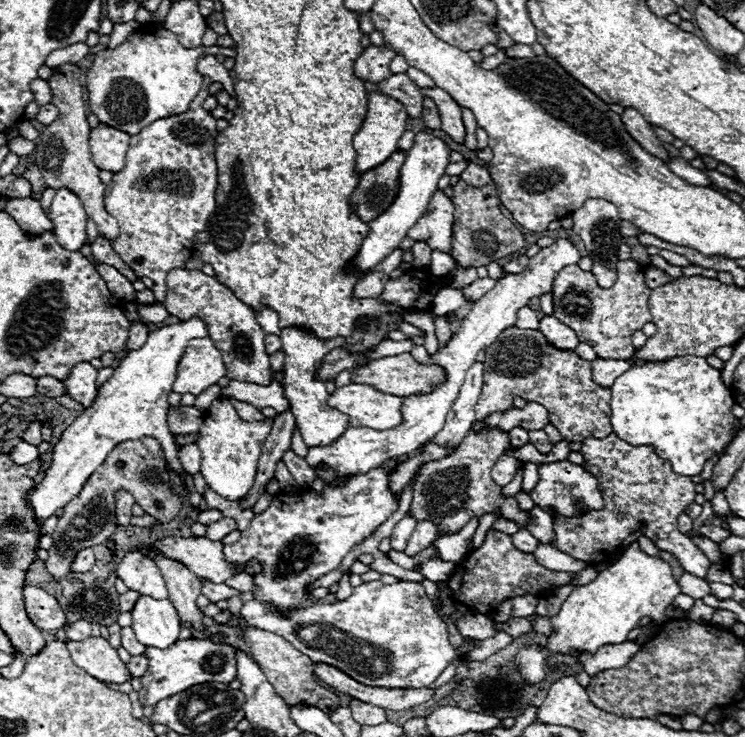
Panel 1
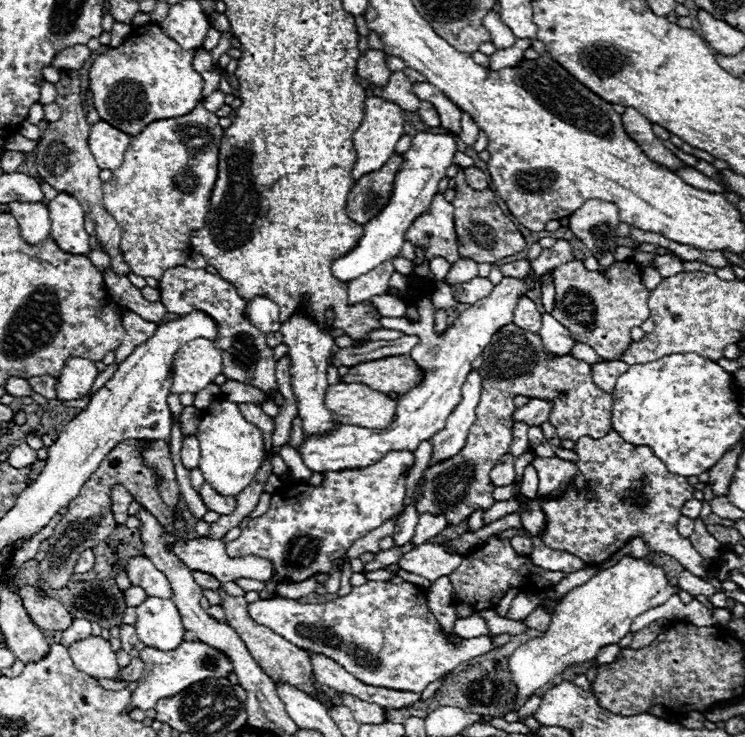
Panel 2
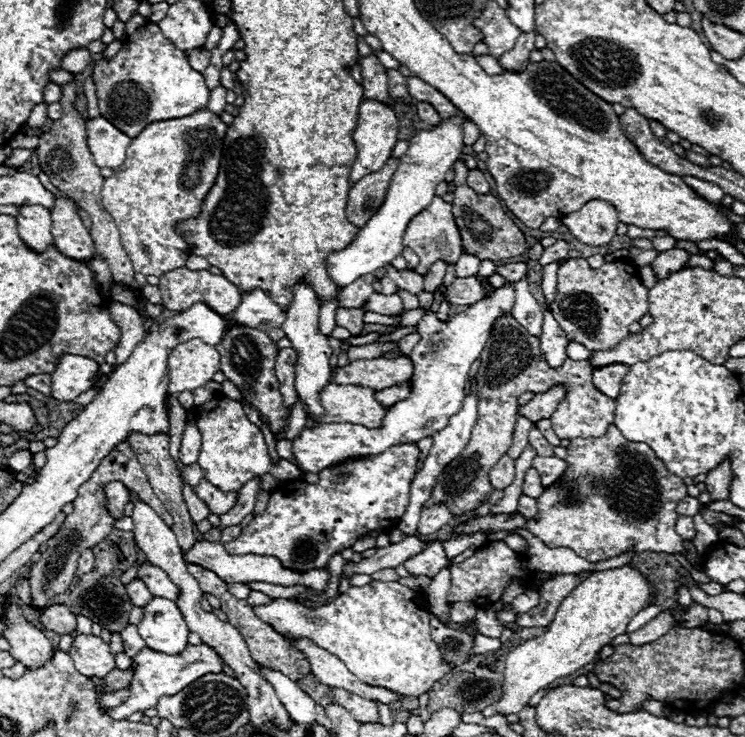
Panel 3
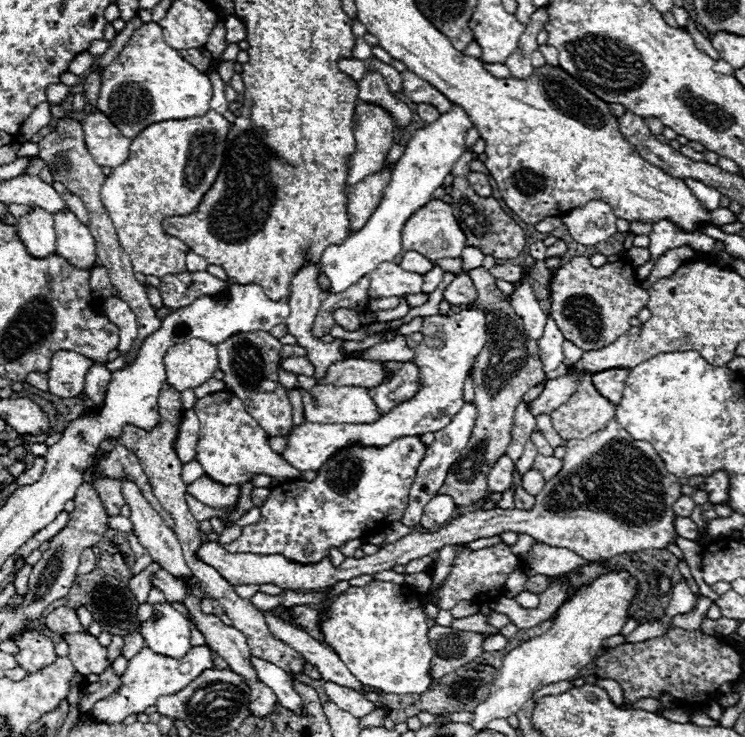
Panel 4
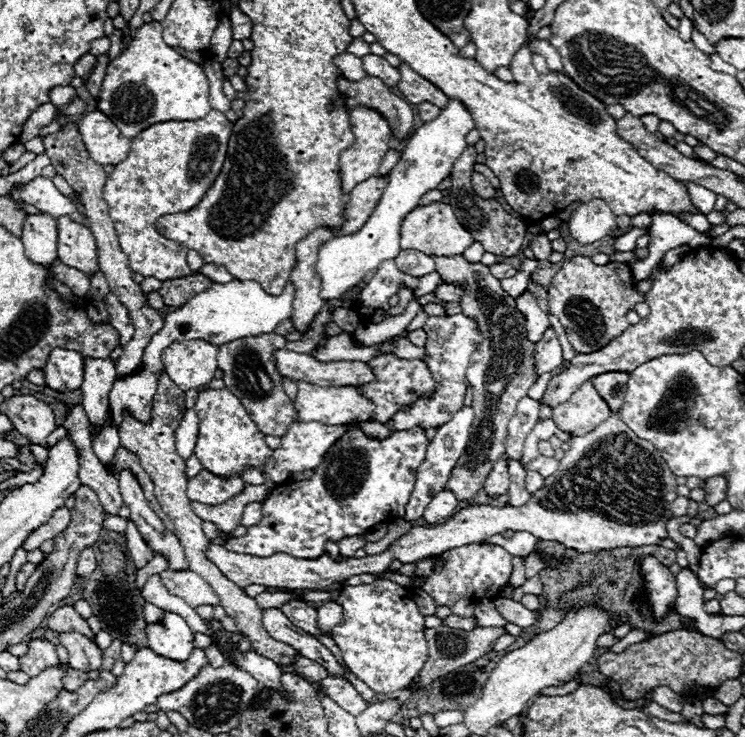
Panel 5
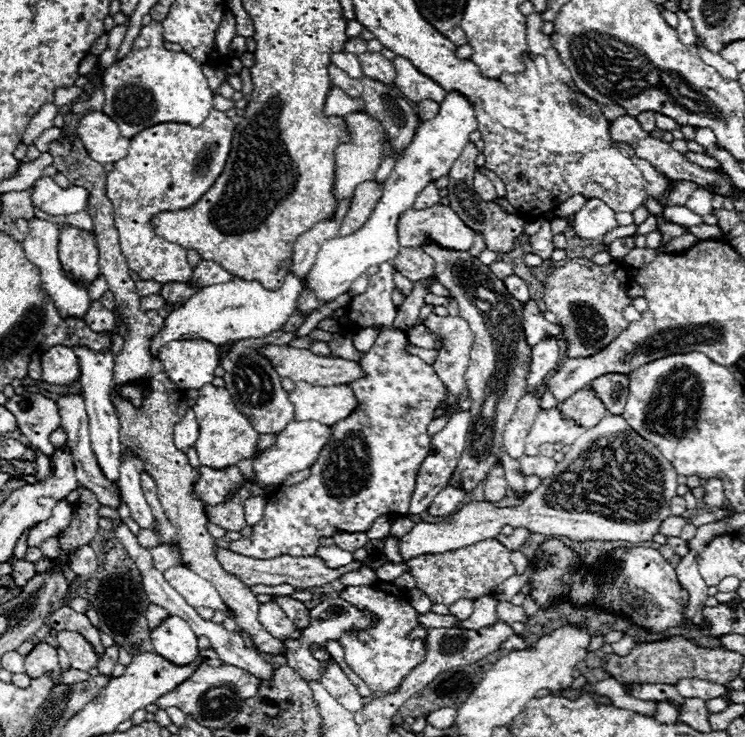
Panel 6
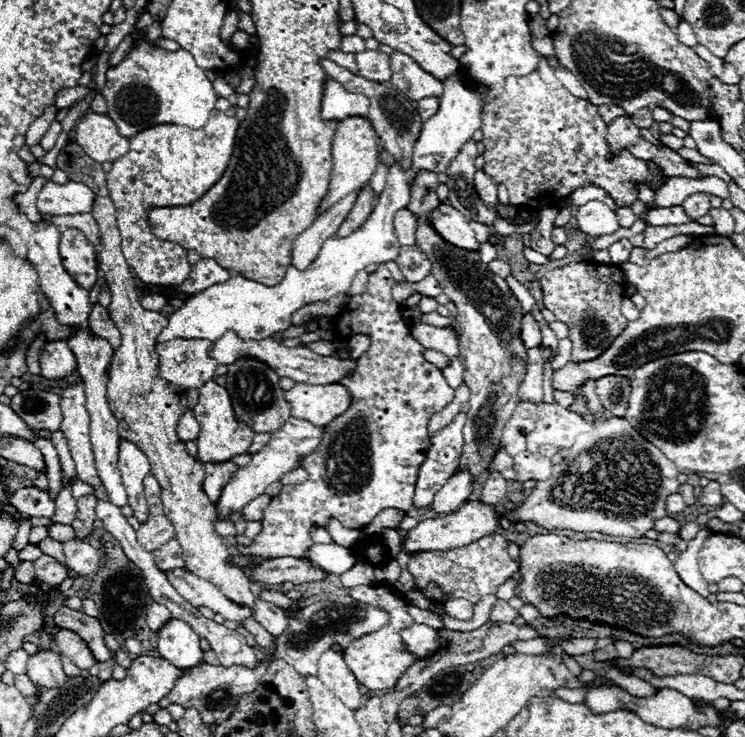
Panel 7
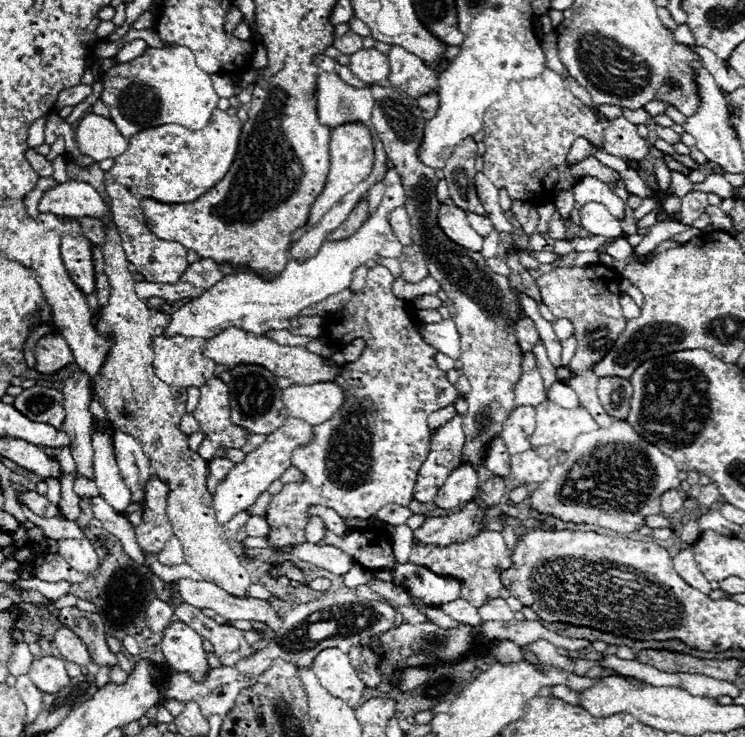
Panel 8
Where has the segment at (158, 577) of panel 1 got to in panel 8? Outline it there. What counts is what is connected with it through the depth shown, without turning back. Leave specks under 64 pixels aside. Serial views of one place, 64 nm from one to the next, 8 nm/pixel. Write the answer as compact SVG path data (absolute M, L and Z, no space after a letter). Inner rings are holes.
M182 578L174 582L174 588L182 596L184 602L194 604L198 608L210 608L226 620L256 620L264 622L272 632L282 628L282 618L276 610L270 608L266 600L258 598L236 598L222 592L212 582L196 582L192 578Z

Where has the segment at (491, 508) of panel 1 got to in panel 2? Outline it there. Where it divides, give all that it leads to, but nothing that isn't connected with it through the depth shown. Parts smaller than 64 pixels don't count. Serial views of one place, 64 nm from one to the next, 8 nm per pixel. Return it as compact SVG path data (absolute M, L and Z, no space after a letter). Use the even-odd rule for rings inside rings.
M506 324L484 348L482 356L482 394L476 406L476 422L468 432L468 440L456 456L424 470L424 484L420 486L422 492L416 500L418 514L444 514L448 526L458 526L472 512L488 510L496 504L496 500L492 498L496 486L492 484L488 474L494 464L510 452L516 394L550 400L550 424L556 426L556 432L562 440L576 442L582 436L598 440L612 430L612 396L592 382L592 366L584 360L576 360L570 354L552 358L542 346L540 334L522 330L516 324Z

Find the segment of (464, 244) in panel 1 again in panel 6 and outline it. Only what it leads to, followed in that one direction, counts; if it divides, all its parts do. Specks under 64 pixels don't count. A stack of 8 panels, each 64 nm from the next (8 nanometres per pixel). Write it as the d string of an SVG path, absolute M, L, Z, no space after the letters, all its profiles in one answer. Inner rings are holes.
M472 142L466 144L466 148L462 150L462 156L454 162L452 170L448 172L448 178L450 178L450 184L448 184L448 200L450 200L450 208L460 216L460 220L470 226L474 232L480 232L482 238L484 238L484 244L488 250L492 252L510 252L516 244L516 238L522 236L524 232L524 220L516 214L506 214L496 202L484 202L480 200L480 196L472 190L470 186L470 180L476 172L476 156L480 152L476 150L476 146Z

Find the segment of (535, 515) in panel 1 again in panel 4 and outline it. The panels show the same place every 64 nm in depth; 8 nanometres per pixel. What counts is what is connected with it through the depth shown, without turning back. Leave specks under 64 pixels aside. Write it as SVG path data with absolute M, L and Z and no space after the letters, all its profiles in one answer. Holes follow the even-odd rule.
M518 472L514 474L514 484L516 484L516 500L514 500L516 508L520 508L520 510L532 510L534 508L534 496L530 496L528 492L524 492L522 480L520 480Z

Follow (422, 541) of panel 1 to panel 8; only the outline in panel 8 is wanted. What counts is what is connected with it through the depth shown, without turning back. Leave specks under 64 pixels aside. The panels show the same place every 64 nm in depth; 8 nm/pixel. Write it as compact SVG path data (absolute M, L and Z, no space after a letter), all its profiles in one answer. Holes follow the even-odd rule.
M460 464L448 476L446 484L438 490L434 504L444 510L458 508L474 498L476 488L478 488L478 472L474 472L474 468L468 464Z

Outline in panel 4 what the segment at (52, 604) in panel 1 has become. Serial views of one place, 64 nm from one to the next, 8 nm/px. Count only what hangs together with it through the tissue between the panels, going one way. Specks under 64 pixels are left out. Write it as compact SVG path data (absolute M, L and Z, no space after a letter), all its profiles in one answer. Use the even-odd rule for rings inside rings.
M26 564L24 568L18 570L16 580L14 580L14 586L16 586L16 594L18 594L18 596L26 596L26 592L28 592L28 576L30 576L30 572L32 572L32 566L30 566L30 564ZM60 606L56 610L52 610L46 618L44 624L48 630L56 632L56 634L74 634L74 632L86 632L76 616L76 610L68 608L68 606Z

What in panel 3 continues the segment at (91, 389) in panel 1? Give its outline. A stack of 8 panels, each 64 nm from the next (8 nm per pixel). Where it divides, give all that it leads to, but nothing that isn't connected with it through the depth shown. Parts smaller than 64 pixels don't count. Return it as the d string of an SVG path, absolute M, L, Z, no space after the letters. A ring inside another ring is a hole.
M66 354L60 358L60 364L52 374L52 396L56 400L70 402L92 388L96 374L98 364L94 360Z

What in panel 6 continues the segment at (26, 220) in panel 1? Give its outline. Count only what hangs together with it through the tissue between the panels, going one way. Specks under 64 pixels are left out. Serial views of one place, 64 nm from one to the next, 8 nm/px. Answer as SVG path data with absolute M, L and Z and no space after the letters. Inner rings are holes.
M32 218L28 220L28 236L24 238L24 242L19 242L24 250L26 258L34 266L40 268L42 274L42 288L52 296L56 308L62 312L62 316L78 316L84 318L88 306L90 306L90 298L88 292L82 288L76 288L64 274L62 274L62 266L58 260L58 234L60 228L54 222L48 220L40 220L40 218Z

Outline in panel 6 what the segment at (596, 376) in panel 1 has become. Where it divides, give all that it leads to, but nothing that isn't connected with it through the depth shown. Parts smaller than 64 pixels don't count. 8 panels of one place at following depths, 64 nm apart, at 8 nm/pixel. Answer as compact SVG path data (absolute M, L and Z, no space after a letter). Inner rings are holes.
M604 374L594 380L594 390L602 404L606 404L610 414L622 414L628 392L628 376L626 374Z

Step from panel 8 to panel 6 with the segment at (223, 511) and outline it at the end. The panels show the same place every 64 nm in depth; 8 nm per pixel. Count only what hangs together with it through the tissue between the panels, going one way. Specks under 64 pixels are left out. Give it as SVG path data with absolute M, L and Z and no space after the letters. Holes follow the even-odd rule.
M292 420L278 436L276 436L276 444L266 448L258 460L254 460L254 470L258 476L260 486L280 486L292 472L300 472L300 470L308 470L316 460L318 454L322 452L322 448L326 446L326 442L332 436L332 428L318 424L318 422L298 422Z

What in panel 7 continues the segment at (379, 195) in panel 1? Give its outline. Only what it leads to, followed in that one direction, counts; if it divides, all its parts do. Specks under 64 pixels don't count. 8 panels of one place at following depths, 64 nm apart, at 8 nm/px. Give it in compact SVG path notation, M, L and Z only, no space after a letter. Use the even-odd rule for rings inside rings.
M364 184L362 190L358 192L354 208L350 210L350 214L342 222L342 228L338 228L336 236L344 238L344 236L350 236L352 232L356 232L368 220L372 210L374 210L374 190L370 188L370 184Z

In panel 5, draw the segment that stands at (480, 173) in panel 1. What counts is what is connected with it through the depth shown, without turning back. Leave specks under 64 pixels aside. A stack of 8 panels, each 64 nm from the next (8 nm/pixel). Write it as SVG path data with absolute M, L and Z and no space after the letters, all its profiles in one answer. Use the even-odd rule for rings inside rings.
M478 172L472 174L472 186L480 198L494 198L494 188L482 174L478 174Z

